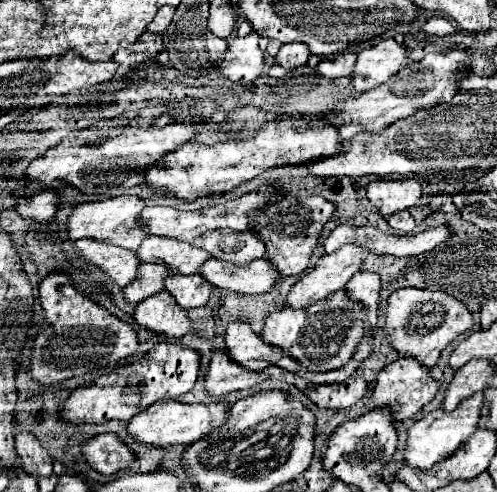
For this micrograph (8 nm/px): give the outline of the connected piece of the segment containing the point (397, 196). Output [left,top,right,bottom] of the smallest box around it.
[367,179,421,215]

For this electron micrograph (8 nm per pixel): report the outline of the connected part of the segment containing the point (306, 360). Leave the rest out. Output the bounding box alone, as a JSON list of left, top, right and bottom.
[261,289,365,371]

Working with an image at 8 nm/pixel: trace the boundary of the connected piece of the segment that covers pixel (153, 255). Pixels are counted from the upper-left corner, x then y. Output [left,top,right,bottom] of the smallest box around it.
[135,237,211,275]

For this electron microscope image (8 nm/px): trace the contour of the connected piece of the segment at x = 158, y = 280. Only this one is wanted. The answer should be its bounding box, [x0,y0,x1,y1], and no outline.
[123,265,169,303]

